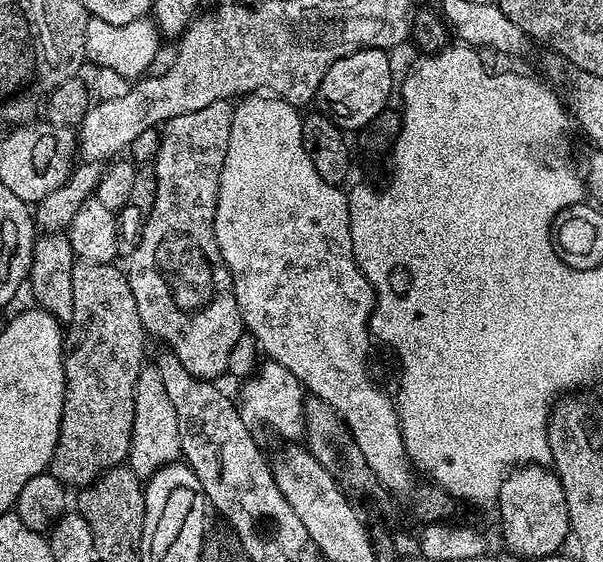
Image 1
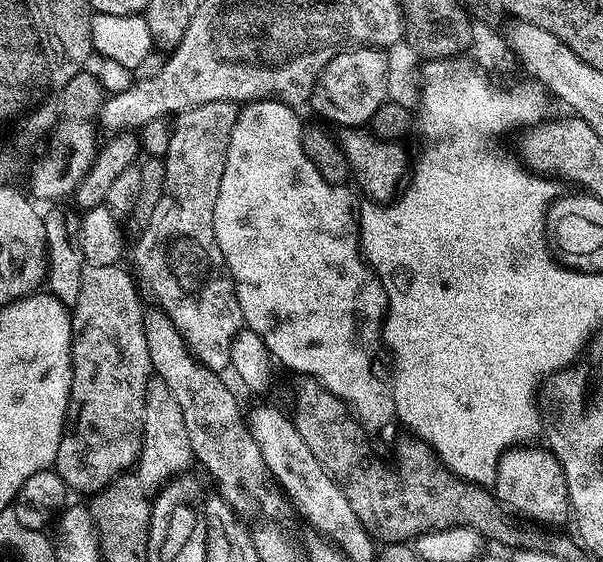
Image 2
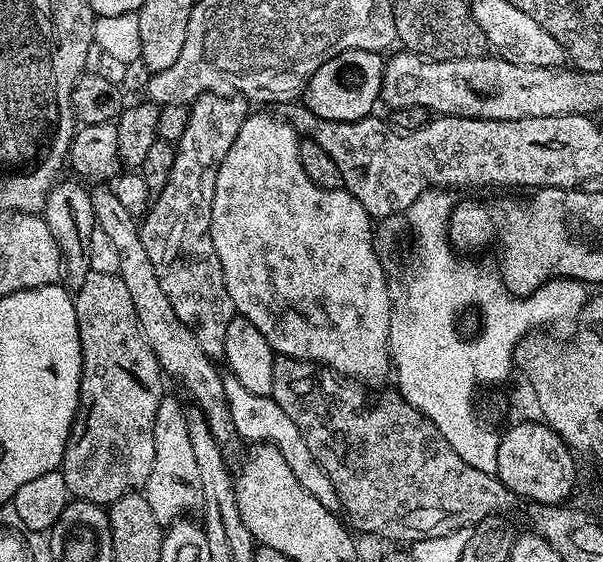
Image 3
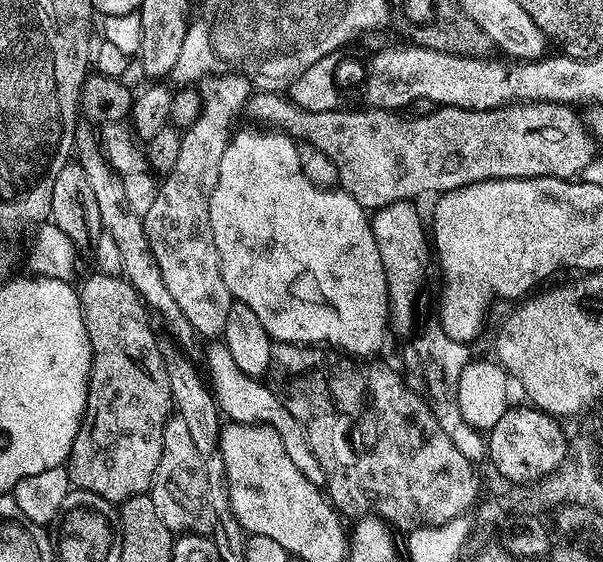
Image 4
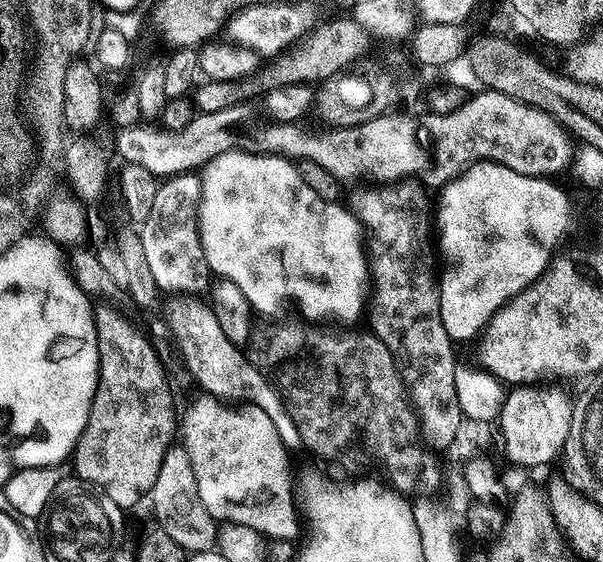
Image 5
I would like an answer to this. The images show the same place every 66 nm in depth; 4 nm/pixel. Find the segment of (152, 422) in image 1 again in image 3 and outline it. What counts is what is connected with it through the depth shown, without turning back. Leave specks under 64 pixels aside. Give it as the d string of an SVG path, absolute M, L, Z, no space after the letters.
M172 394L165 395L158 406L154 438L156 439L154 464L147 482L144 483L142 494L150 502L150 510L154 510L157 522L161 526L168 526L192 514L188 512L199 513L204 507L202 470L198 470L198 458L194 458L194 446L190 446L186 408L183 408Z

